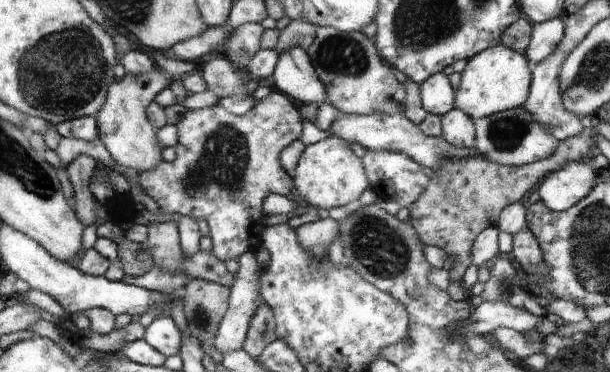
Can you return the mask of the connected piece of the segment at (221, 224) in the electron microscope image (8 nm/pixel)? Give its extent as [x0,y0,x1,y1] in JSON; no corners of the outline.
[138,90,302,262]

